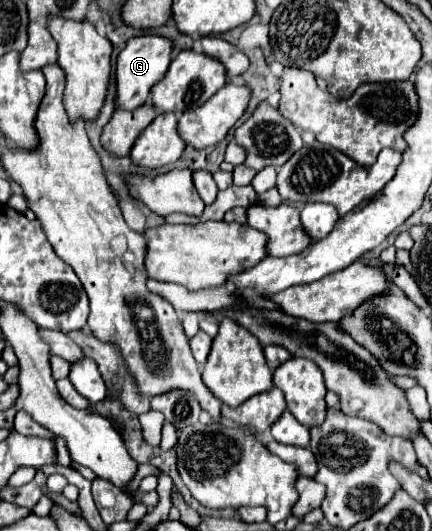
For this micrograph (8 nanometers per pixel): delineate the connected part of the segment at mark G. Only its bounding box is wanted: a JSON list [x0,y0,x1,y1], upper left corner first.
[116,34,172,110]

